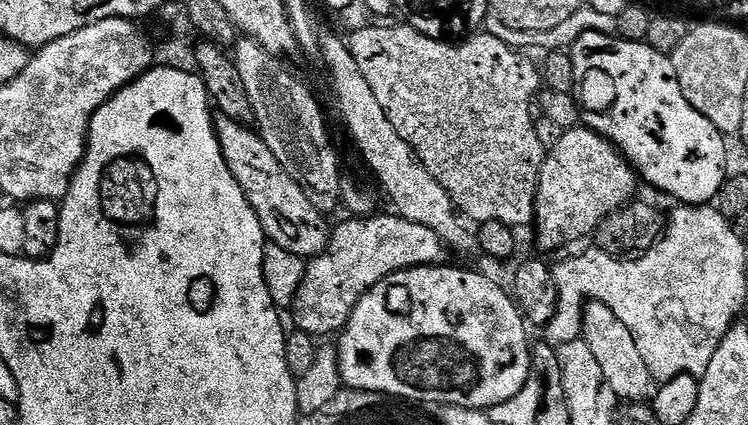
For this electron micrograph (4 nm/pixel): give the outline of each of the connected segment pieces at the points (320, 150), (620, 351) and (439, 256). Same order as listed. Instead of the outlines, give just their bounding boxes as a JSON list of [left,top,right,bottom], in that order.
[[234,38,342,214],[582,300,654,402],[290,214,446,338]]

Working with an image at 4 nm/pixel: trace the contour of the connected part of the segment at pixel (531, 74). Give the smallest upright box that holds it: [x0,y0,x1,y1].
[350,26,546,226]

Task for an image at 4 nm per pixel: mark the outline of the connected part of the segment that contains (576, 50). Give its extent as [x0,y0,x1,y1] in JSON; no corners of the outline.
[570,31,729,206]

